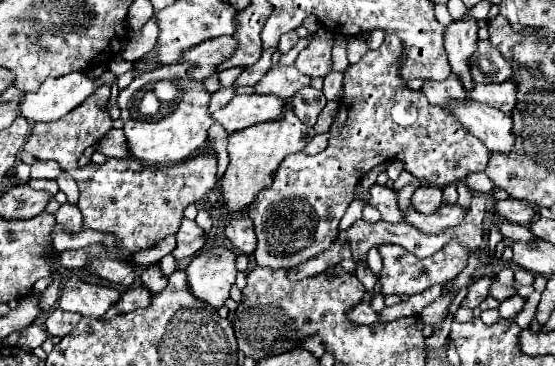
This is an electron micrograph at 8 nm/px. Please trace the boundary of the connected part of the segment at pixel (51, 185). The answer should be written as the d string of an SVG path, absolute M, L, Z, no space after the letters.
M31 179L29 185L31 185L33 189L45 189L45 191L49 191L51 195L55 195L55 193L59 191L57 181L53 181L53 179Z

